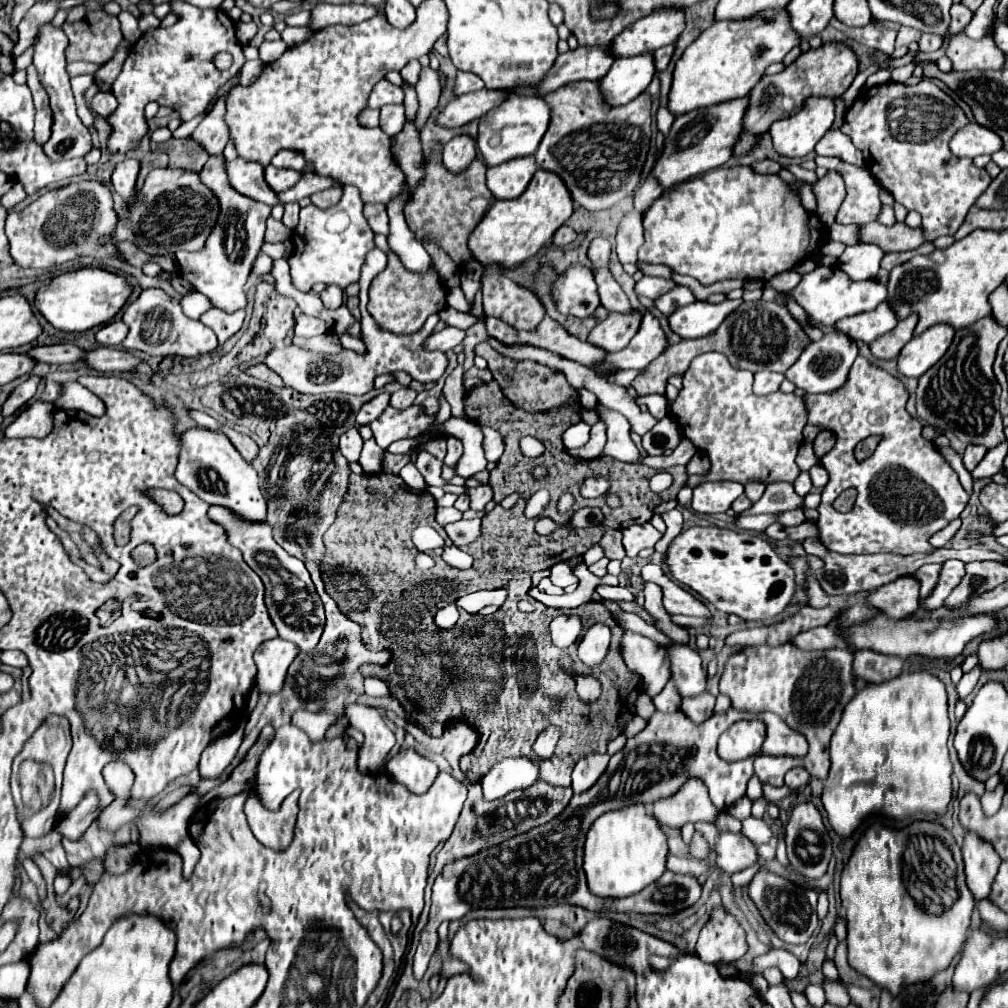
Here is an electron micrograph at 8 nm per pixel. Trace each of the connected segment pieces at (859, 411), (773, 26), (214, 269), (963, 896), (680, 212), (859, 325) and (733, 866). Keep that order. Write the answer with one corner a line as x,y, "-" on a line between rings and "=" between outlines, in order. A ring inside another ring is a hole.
859,356
859,358
853,362
851,372
849,372
849,380
845,382
845,388
839,388
837,392
829,392
829,394
805,394
805,396
803,396
805,406
809,408
807,422
815,422
819,428
823,428
823,430
831,430
831,432
835,434
835,438
837,438
837,444
833,446
833,450
827,452
827,454
823,456
823,460
821,460
821,466
827,468
827,472
829,472
829,482
827,482
827,486
825,486
823,492
821,492
821,496
823,496
821,500
823,500
823,502
819,504
819,540
821,540
821,542
825,544
825,548
829,548
831,552
837,552
837,554
875,554
875,552
913,554
913,552
929,552
929,550
931,550
929,538
931,538
935,532
939,532
941,528
945,528
951,520
959,518
959,514
963,512
963,508
965,508
967,502
969,502
969,494
967,494
967,490
961,486
957,472
943,460
943,456
937,452
937,448
935,448
933,442
921,438
921,428
923,428
923,424
921,424
919,420
915,420
915,418
905,410
907,398
909,398
909,396
907,396
907,390
905,390
905,386
903,386
897,378
893,378
891,374
887,374
887,372
881,370
881,368
873,368
863,356
-
873,434
881,436
881,442
877,444
877,450
875,450
865,462
857,462
855,456
853,456
853,448
855,448
855,444
857,444
859,440
867,438
867,436
873,436
-
851,486
857,488
857,492
859,492
859,494
857,494
857,504
855,504
855,508
853,508
851,512
841,514
841,512
837,512
837,510
833,508
833,500
835,500
843,490
847,490
847,488
851,488
=
767,10
741,22
713,22
711,28
685,48
673,70
673,84
669,90
669,112
681,116
697,108
721,104
733,98
745,98
761,80
767,66
783,62
785,54
799,44
799,36
789,28
787,10
=
213,156
201,170
201,180
209,184
219,198
221,214
219,222
213,228
211,236
207,238
205,250
199,252
179,252
175,254
179,260
179,276
189,280
201,294
205,294
215,308
233,312
247,306
247,298
243,292
243,284
251,272
251,264
257,258
257,252
263,244
265,234
265,220
271,216
271,206
261,204
257,200
249,200
239,192
229,188
229,178
225,176
225,156
=
915,820
899,830
883,826
881,822
871,824
855,844
853,854
841,872
841,902
847,910
849,964
859,974
893,994
899,994
907,984
933,978
939,970
951,964
953,956
963,950
975,906
975,900
965,884
963,860
957,842
945,826
931,820
-
919,834
941,838
955,854
959,898
953,908
945,910
943,914
927,914
907,892
901,874
901,856
907,838
=
751,166
717,168
664,191
647,214
643,214
643,228
645,244
639,248
641,262
665,264
677,274
693,276
703,286
727,278
759,278
769,282
773,276
791,270
797,262
807,260
809,252
817,252
827,236
819,216
803,208
801,198
789,192
789,184
779,174
759,174
=
881,302
871,312
863,312
863,314
851,316
851,318
843,318
835,324
835,328
839,332
845,332
849,338
861,340
865,344
885,336
895,326
897,326
897,318
895,318
895,312
889,308
887,302
=
733,832
719,834
715,844
715,854
717,854
719,870
727,874
735,874
759,862
755,844
747,836
733,834

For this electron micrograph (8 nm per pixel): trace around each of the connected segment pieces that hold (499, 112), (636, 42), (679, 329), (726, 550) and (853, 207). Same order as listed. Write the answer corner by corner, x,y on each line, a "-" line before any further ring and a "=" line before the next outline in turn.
511,94
505,100
505,104
489,110
479,122
479,136
477,136
477,146
481,150
481,156
487,164
487,168
499,166
513,158
523,158
523,156
535,154
535,150
547,130
547,124
549,124
549,106
539,96
=
665,8
655,10
649,16
633,22
611,42
611,56
629,58
635,54
653,52
661,46
675,44
677,36
683,32
683,10
=
725,300
721,304
711,302
693,302
689,306
679,308
669,316
669,326
681,338
701,338
709,336
721,326
721,320
729,316
729,312
737,310
743,300
=
693,526
671,542
665,562
675,580
707,598
717,610
737,614
743,620
773,620
791,604
797,588
795,570
751,532
=
817,156
815,162
817,166
823,166
827,170
837,170
845,180
847,198
837,212
837,222
869,224
877,218
881,208
879,200
881,186
865,166
855,166
843,162
841,158
825,158
825,156

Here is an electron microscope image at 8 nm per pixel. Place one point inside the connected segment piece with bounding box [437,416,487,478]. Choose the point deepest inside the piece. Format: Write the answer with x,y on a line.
473,459

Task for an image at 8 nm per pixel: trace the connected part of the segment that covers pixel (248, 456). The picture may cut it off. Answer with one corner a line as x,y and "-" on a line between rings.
221,424
221,428
219,428
233,444
235,444
235,448
239,450
239,454
247,460
247,462
251,462
255,456
257,456
257,450
259,450
259,446
247,436
247,434
241,434
241,432
237,432
237,430
233,430
231,426
227,426
227,424

